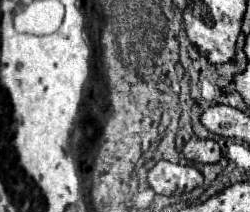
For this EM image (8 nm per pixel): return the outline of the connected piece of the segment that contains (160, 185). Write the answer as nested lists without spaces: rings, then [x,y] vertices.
[[[160,160],[148,172],[148,184],[156,194],[172,196],[202,186],[204,178],[194,166],[182,166],[182,164],[172,164],[172,162]]]

